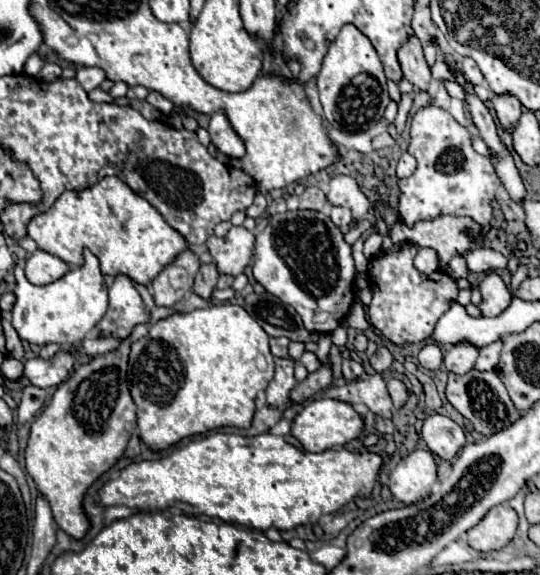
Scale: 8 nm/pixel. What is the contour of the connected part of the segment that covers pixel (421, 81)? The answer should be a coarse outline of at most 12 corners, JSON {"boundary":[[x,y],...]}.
{"boundary":[[411,35],[397,49],[403,77],[427,91],[431,71],[421,41]]}

